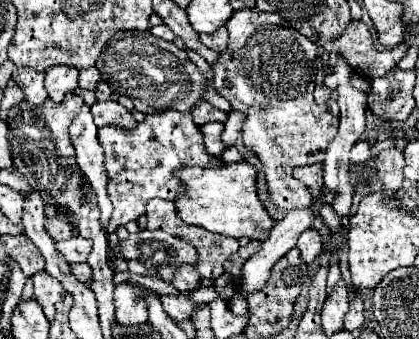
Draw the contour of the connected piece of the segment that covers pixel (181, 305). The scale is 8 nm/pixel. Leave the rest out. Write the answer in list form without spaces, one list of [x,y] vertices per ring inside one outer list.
[[[182,295],[180,297],[162,297],[162,307],[168,311],[168,315],[172,315],[172,319],[176,323],[192,319],[192,313],[196,309],[194,303],[184,299]]]

